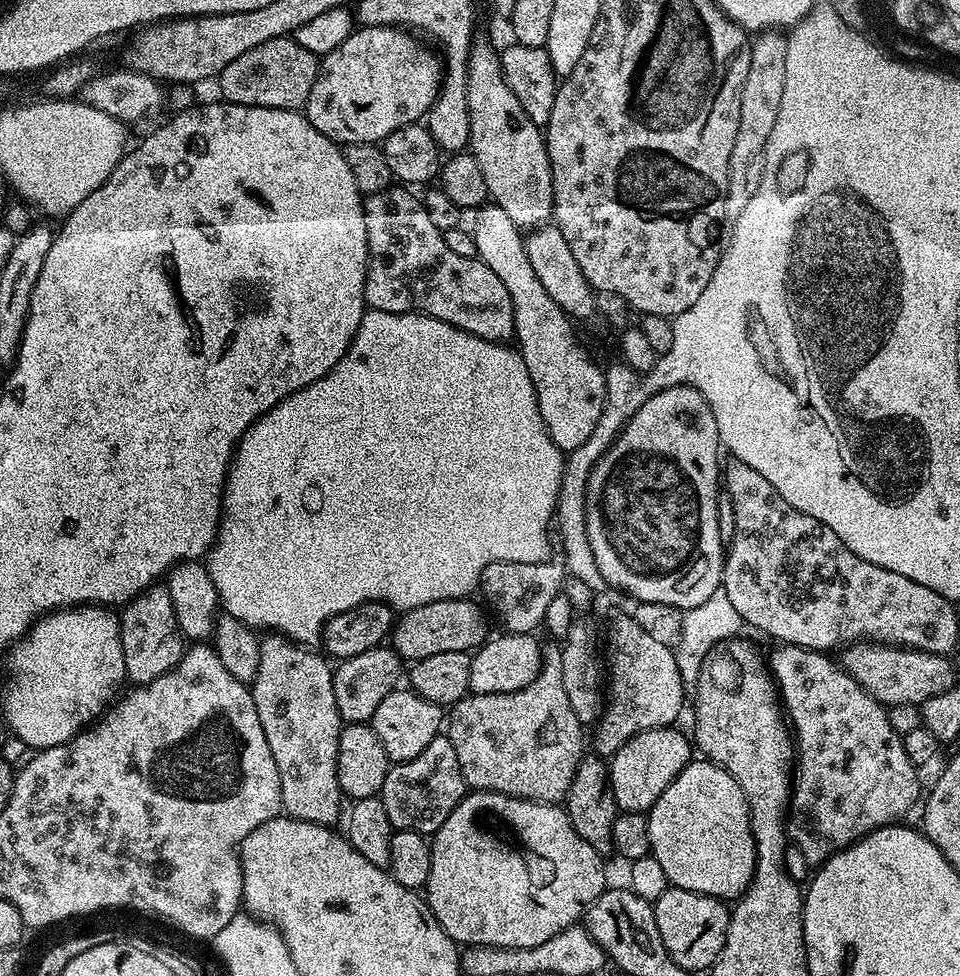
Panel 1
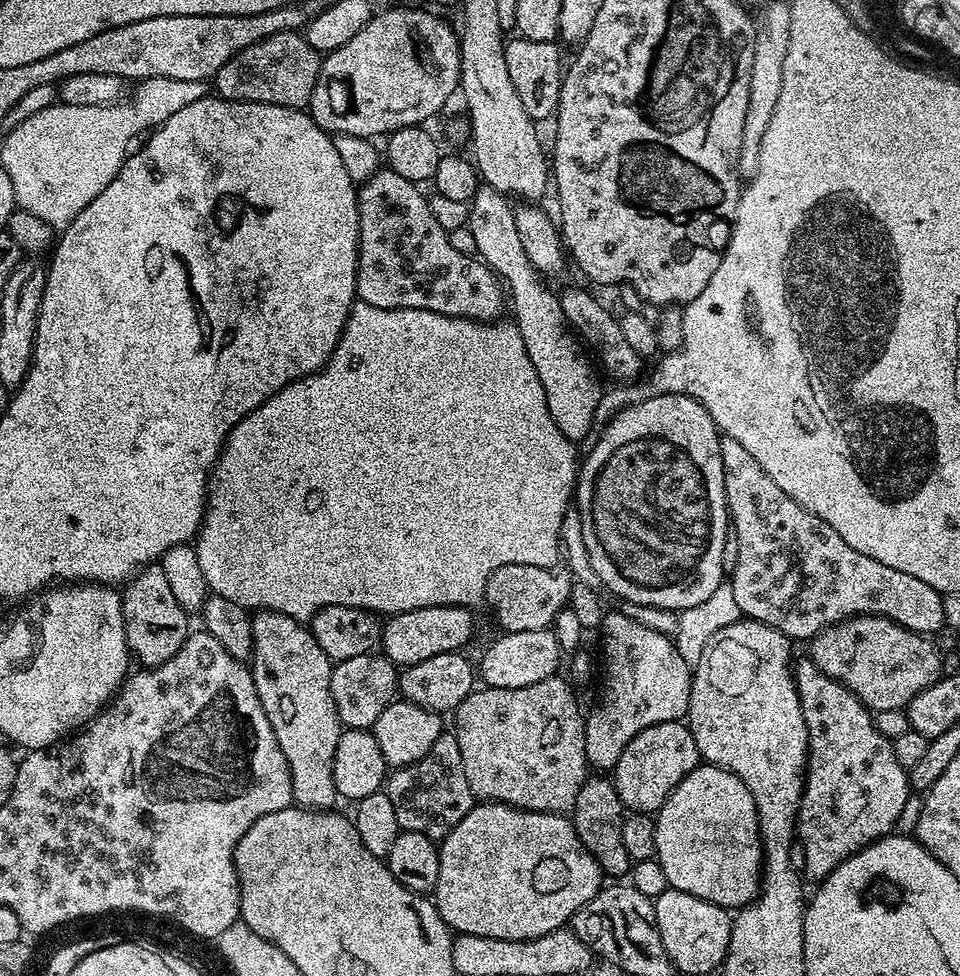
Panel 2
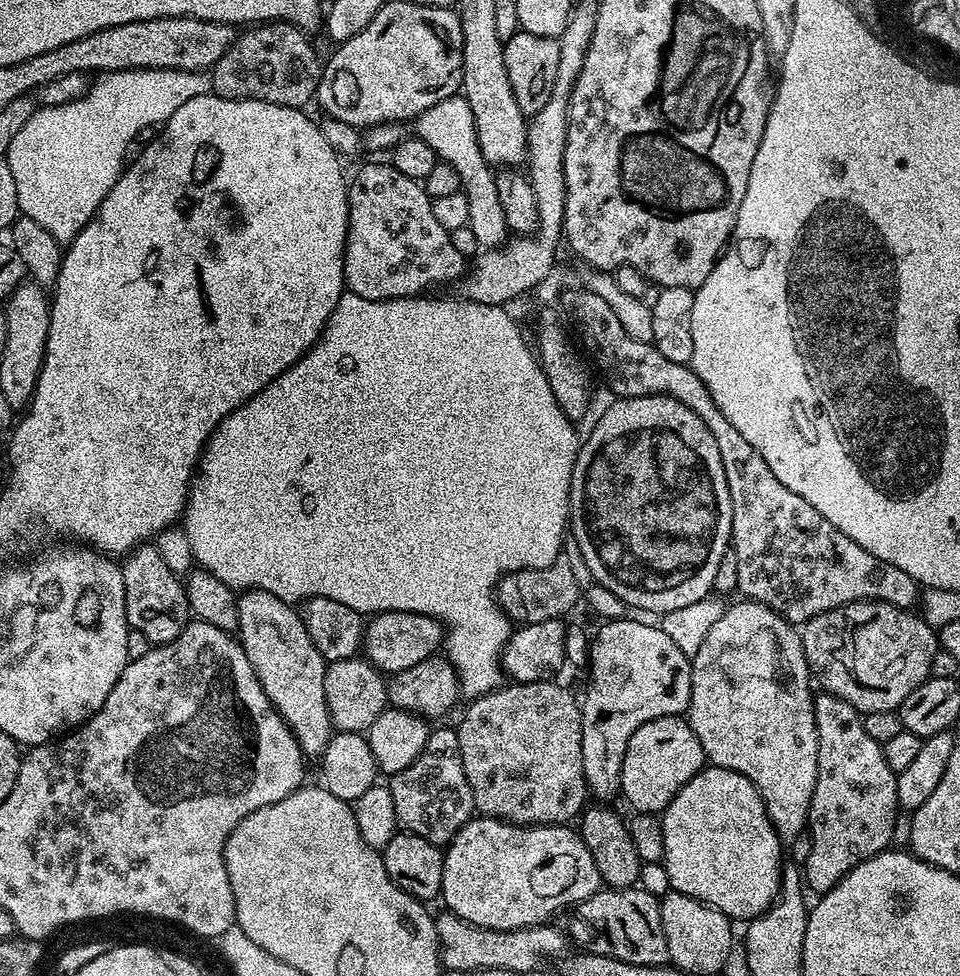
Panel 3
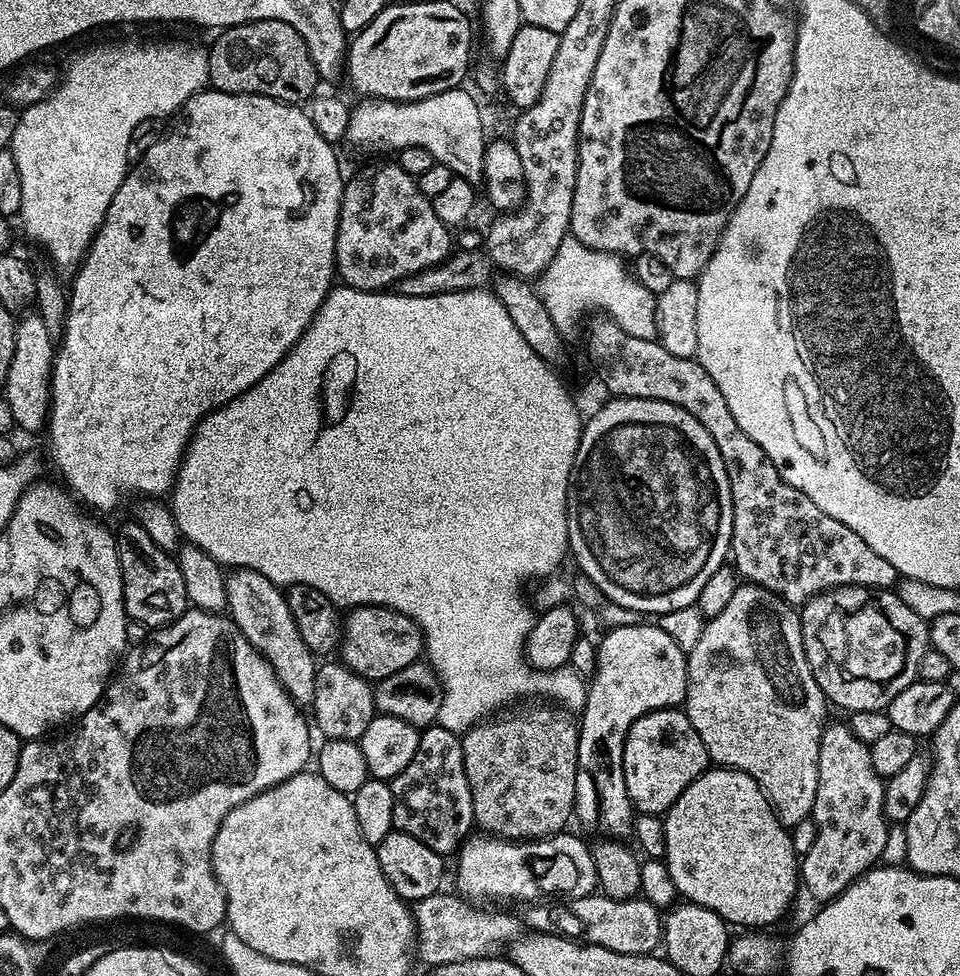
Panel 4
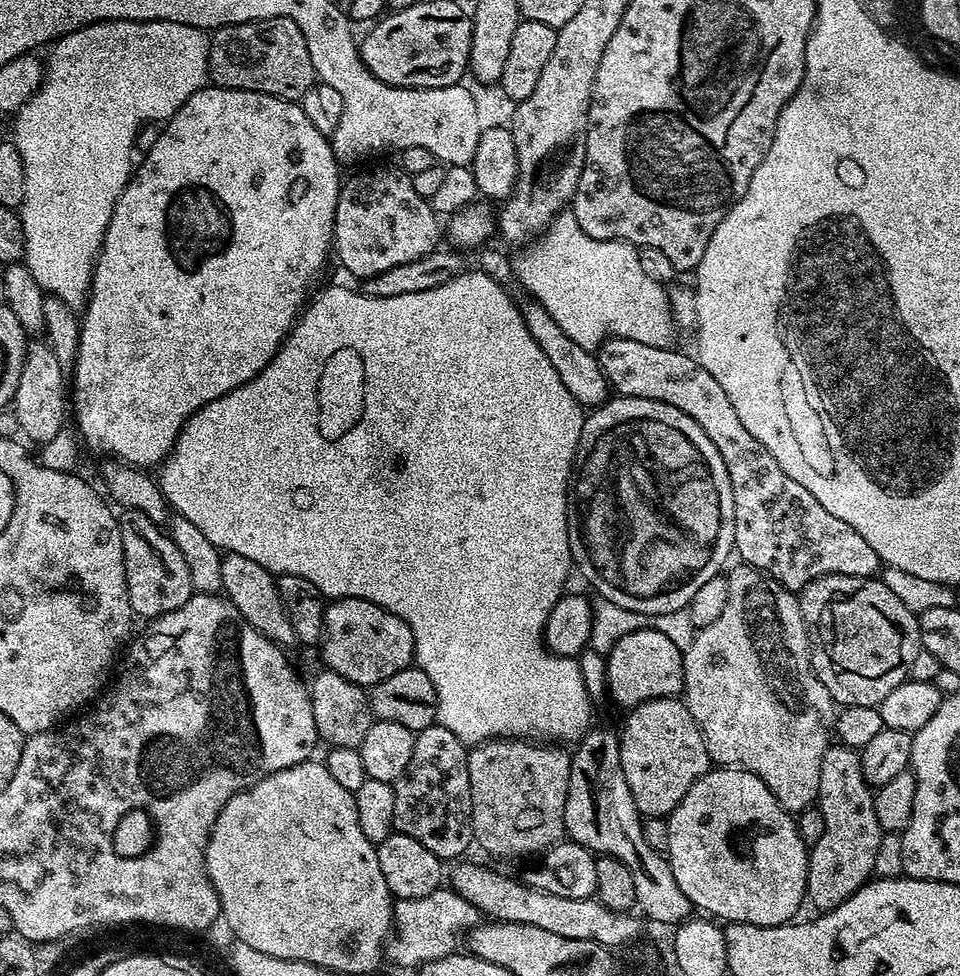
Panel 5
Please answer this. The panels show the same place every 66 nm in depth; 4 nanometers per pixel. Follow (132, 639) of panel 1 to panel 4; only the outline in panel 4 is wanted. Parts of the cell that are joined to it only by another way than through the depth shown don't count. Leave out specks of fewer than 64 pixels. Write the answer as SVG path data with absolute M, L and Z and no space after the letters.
M132 522L124 528L124 533L119 533L118 547L120 549L120 569L124 583L124 608L128 611L129 621L145 624L148 630L159 630L167 624L173 624L179 616L188 611L190 605L186 594L186 582L182 582L182 570L176 564L176 557L171 552L162 550L150 534L139 522Z

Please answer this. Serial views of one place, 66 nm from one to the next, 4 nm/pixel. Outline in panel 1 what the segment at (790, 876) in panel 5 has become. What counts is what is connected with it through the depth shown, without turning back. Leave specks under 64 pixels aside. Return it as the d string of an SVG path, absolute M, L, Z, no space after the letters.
M696 758L662 790L658 802L648 809L648 829L650 830L650 855L666 870L669 885L682 890L694 890L698 894L715 896L725 902L735 901L743 896L752 884L752 875L756 865L756 843L750 826L748 803L732 775L713 764L707 758Z

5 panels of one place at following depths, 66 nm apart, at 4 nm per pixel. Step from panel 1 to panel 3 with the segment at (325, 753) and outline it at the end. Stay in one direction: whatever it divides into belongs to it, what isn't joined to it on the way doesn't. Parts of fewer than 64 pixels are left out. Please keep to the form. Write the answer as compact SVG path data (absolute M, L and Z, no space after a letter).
M257 588L244 590L238 596L236 632L262 690L266 690L266 698L270 698L272 707L294 734L305 757L319 757L334 731L326 706L326 662L322 654L318 654L314 642L310 642L310 634L306 634L306 626L302 626L299 611L269 592Z

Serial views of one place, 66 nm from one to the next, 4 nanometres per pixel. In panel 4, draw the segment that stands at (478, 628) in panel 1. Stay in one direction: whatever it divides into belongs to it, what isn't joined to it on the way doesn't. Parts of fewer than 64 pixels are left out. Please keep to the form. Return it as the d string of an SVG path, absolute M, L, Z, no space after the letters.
M363 604L361 608L351 609L342 620L342 639L338 649L339 659L359 676L365 676L369 682L379 682L406 670L406 666L417 663L424 652L424 636L420 628L406 614L396 612L393 608L379 608L373 604Z

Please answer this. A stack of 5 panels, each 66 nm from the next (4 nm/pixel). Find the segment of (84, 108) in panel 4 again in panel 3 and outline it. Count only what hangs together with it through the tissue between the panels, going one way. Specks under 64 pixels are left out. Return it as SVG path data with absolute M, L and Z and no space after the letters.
M123 68L121 72L105 72L97 75L95 79L91 81L86 95L80 100L75 100L62 106L54 106L53 108L37 107L36 113L30 118L30 122L26 122L26 126L22 126L22 130L18 130L18 134L14 137L14 142L10 142L6 157L10 170L14 174L14 182L18 182L18 206L20 207L21 213L30 218L34 218L34 222L38 222L38 226L43 226L45 230L50 230L50 234L54 234L54 238L61 246L71 244L72 239L92 221L93 216L96 215L98 206L102 202L102 198L106 198L106 194L110 194L114 182L118 182L120 173L123 172L126 167L124 155L127 154L128 147L132 144L132 139L134 139L143 128L148 128L151 124L156 124L155 126L163 125L172 117L174 110L178 110L178 106L182 106L182 102L186 102L190 98L207 96L211 92L212 78L207 71L183 72L182 70L170 70L169 68Z

